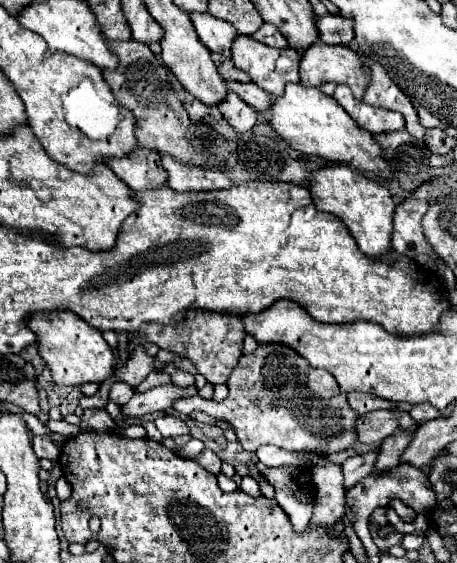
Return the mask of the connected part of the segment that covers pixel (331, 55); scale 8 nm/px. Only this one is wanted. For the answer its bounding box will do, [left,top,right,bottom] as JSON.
[300,42,370,100]

